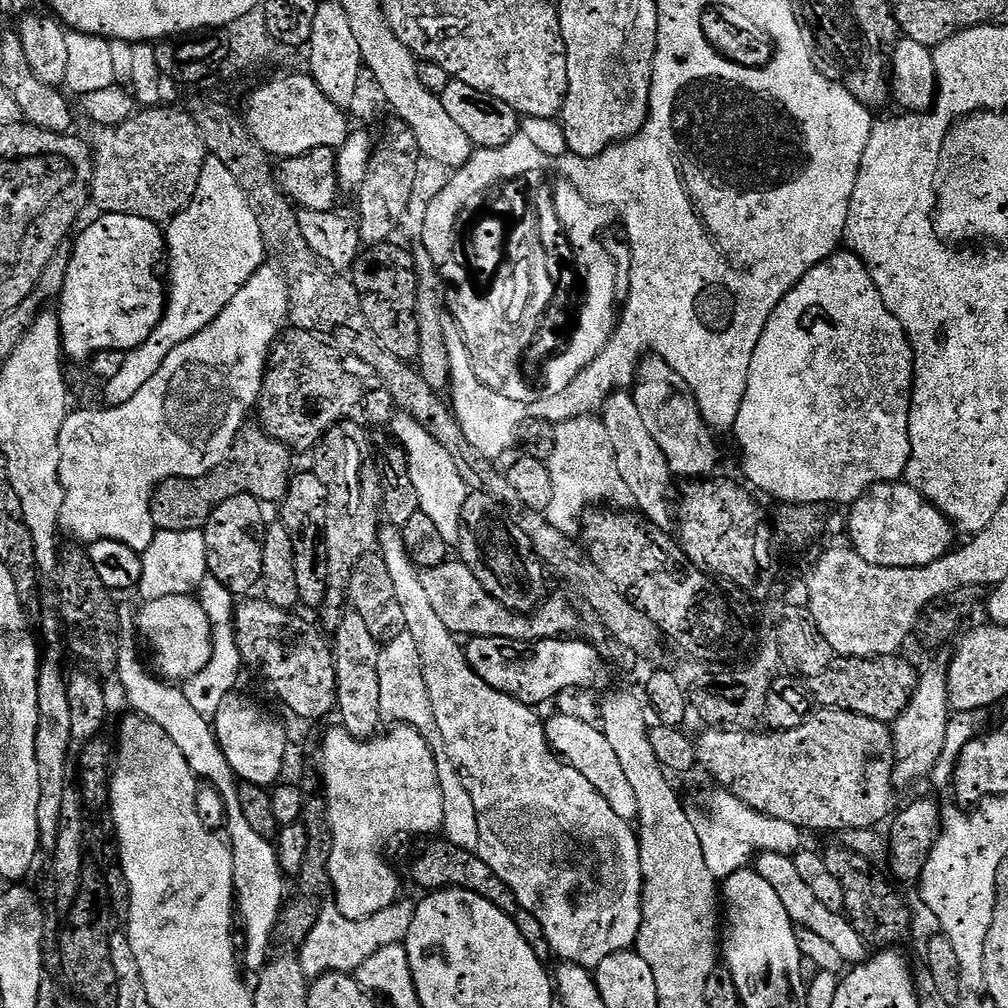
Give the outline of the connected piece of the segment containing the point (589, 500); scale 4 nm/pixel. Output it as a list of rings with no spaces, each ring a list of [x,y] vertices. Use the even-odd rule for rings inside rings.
[[[581,414],[557,423],[554,454],[550,454],[546,463],[554,482],[554,494],[546,515],[554,530],[564,536],[576,538],[581,535],[582,521],[593,506],[615,506],[624,510],[632,504],[630,489],[622,480],[622,474],[618,474],[614,442],[610,442],[610,434],[606,434],[603,419],[595,415]]]

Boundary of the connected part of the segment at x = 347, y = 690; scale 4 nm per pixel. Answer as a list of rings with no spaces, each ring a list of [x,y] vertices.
[[[355,610],[345,611],[338,630],[331,637],[333,661],[336,663],[337,672],[337,702],[339,723],[351,736],[359,740],[370,740],[381,731],[382,717],[382,690],[378,687],[378,654],[381,641],[370,634],[362,614]]]

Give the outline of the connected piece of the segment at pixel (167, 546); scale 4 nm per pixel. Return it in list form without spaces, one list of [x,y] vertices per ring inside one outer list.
[[[158,530],[153,542],[141,553],[141,560],[142,578],[136,590],[145,603],[159,598],[191,595],[199,589],[208,573],[204,533],[202,530]]]

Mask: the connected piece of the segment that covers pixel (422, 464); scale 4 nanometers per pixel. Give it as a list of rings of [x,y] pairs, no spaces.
[[[396,414],[391,417],[390,429],[396,435],[395,443],[404,449],[408,460],[410,479],[418,490],[419,511],[427,514],[434,522],[434,527],[441,532],[442,538],[450,546],[460,543],[460,527],[462,526],[462,506],[468,497],[470,486],[458,474],[458,466],[454,466],[454,458],[450,458],[450,450],[442,446],[414,417],[407,414]]]

